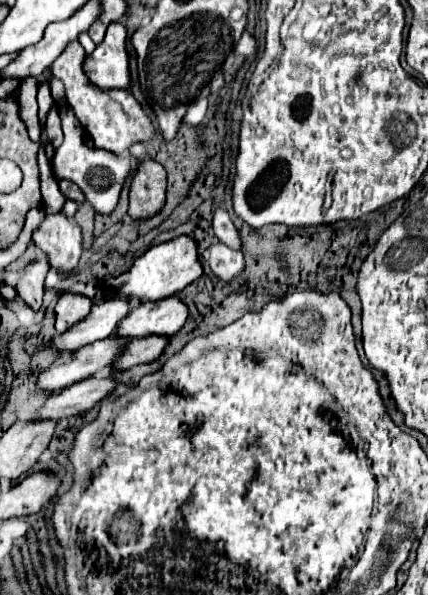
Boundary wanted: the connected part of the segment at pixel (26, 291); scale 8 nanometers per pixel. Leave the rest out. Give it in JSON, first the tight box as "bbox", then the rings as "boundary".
{"bbox":[16,260,50,308],"boundary":[[[36,260],[34,264],[30,264],[22,278],[18,280],[16,292],[18,298],[22,298],[26,304],[30,304],[30,308],[34,308],[34,304],[42,304],[42,296],[44,296],[44,278],[50,270],[50,264],[46,260]]]}

